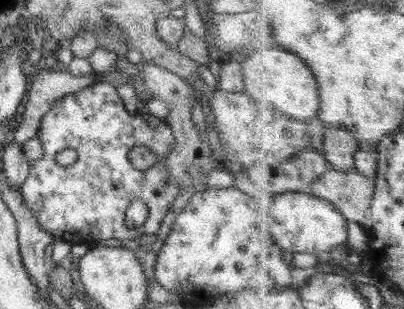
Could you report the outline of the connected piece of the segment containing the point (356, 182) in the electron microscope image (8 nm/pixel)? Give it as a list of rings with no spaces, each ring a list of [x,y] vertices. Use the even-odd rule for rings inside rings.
[[[331,169],[324,176],[320,177],[320,180],[316,180],[306,192],[312,192],[319,197],[331,200],[350,222],[362,223],[370,216],[376,196],[376,186],[378,186],[377,177],[366,177],[364,173],[358,171],[348,173],[341,171],[336,173]]]

